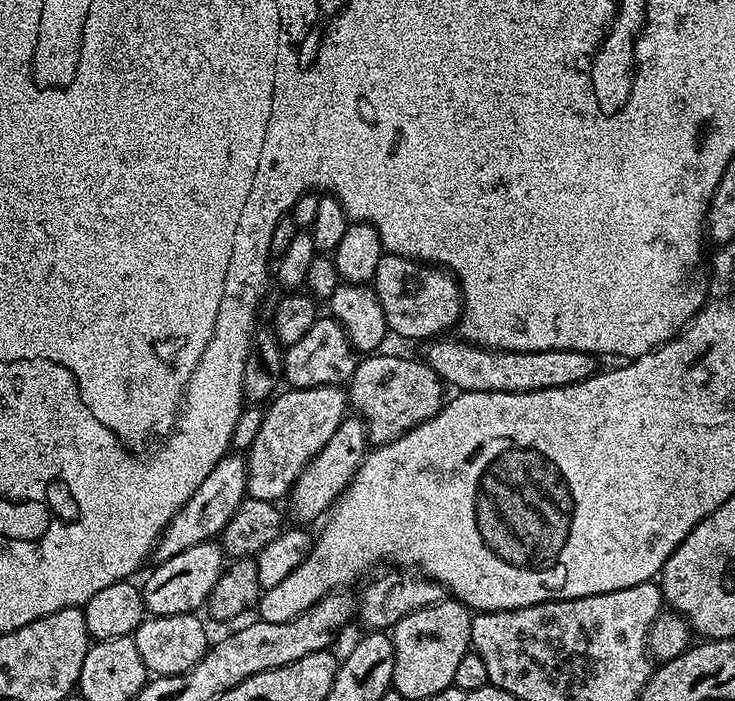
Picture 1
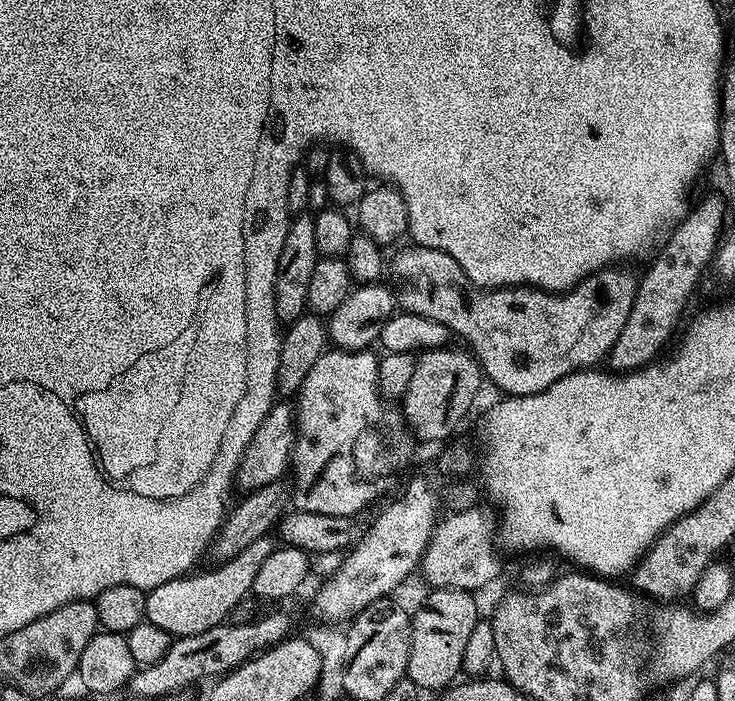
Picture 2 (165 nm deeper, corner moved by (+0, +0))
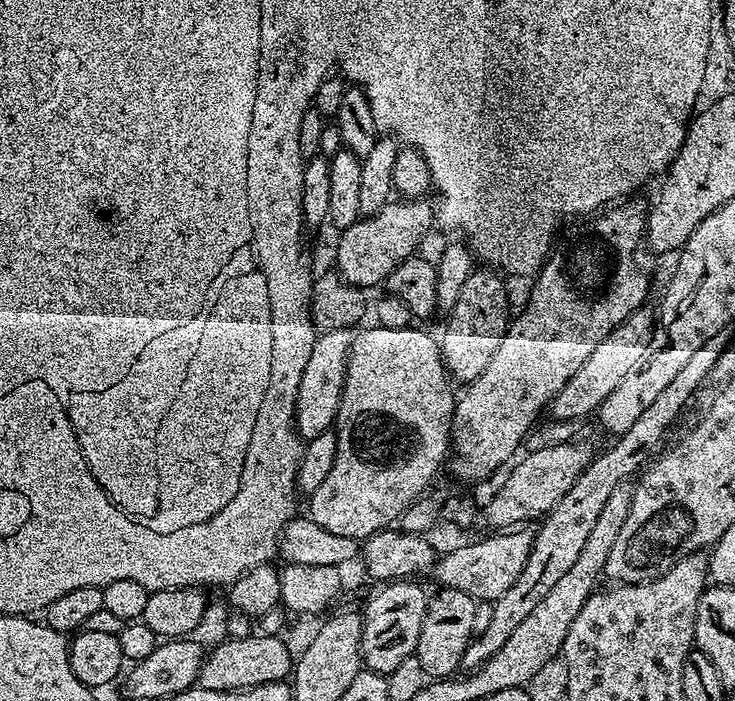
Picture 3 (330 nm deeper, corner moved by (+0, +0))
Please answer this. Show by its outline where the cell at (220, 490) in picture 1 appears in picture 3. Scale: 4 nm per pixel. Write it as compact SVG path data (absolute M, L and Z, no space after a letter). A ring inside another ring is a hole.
M326 330L316 336L302 382L298 385L296 404L296 431L301 441L318 438L318 434L329 431L336 423L338 406L344 389L344 366L348 358L350 336L344 330Z

